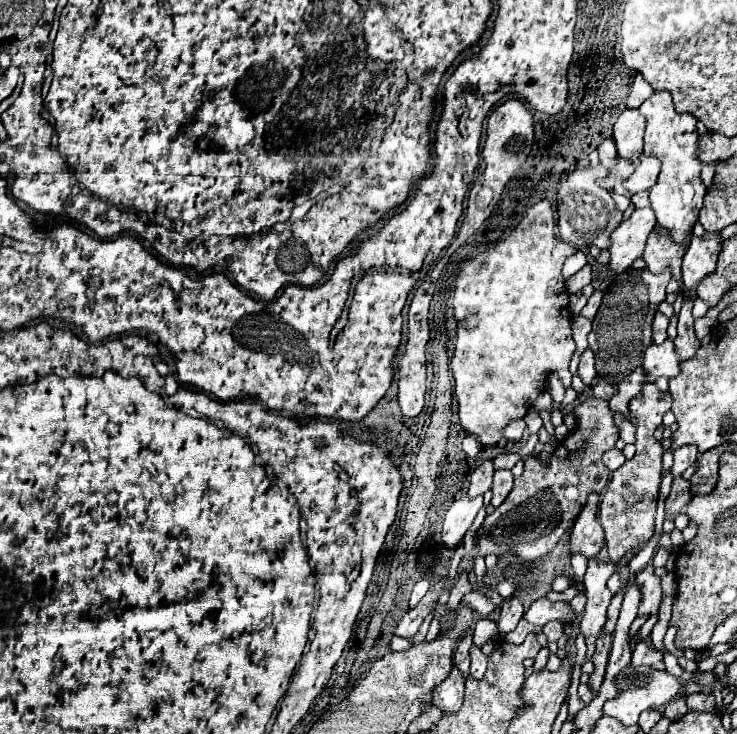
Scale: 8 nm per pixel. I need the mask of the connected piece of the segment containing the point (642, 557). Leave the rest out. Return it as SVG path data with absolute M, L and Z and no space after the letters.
M655 536L655 538L652 538L649 541L649 544L647 544L647 546L645 546L645 548L639 552L629 563L631 575L630 578L634 578L634 575L637 574L637 572L640 572L651 563L656 547L657 536Z

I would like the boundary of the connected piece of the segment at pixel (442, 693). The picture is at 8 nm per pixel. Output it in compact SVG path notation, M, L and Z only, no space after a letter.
M453 666L451 674L433 690L433 702L443 712L455 712L463 704L463 674Z

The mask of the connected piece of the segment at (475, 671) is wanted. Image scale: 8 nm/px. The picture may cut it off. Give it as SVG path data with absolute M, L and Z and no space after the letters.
M473 644L471 646L471 670L469 670L469 674L479 680L479 678L483 678L485 670L487 670L487 656L481 652L479 646Z

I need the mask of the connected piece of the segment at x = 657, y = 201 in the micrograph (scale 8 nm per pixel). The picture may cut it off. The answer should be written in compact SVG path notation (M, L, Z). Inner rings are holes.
M667 90L653 92L641 106L639 112L647 118L645 128L645 154L661 160L661 174L657 184L649 192L651 208L655 210L657 222L667 228L675 242L683 242L691 226L697 222L697 214L703 206L707 186L701 182L701 162L697 158L699 132L697 120L691 114L679 114L673 108L671 94Z

